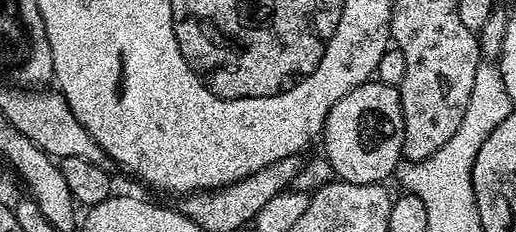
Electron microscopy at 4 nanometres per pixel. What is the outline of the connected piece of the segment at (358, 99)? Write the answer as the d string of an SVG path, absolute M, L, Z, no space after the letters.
M378 80L362 82L357 88L345 92L337 104L329 112L323 125L321 143L323 142L322 157L331 165L331 173L340 182L349 184L380 184L386 183L387 177L394 175L401 165L403 158L403 137L405 124L403 123L403 109L401 96L397 86L390 86Z

